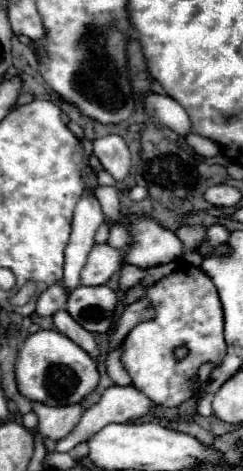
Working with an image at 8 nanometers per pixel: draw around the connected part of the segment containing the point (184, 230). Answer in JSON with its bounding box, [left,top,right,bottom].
[175,224,207,250]

